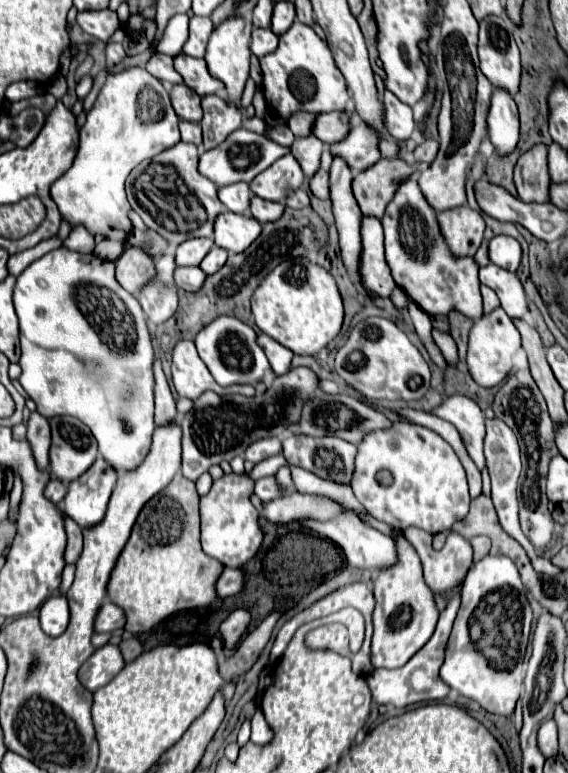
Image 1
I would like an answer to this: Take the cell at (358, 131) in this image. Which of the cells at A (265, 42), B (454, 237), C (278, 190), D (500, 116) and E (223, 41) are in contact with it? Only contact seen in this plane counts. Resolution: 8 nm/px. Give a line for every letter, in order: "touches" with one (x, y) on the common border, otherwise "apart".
A: apart
B: apart
C: apart
D: apart
E: apart

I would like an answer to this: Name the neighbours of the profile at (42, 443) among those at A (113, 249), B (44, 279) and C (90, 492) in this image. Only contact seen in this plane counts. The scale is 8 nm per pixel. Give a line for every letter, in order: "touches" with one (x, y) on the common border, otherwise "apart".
A: apart
B: touches (41, 414)
C: apart

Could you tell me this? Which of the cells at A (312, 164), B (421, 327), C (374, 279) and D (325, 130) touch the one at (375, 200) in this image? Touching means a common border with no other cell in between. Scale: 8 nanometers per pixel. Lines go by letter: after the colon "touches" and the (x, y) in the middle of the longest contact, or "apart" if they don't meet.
A: apart
B: apart
C: touches (371, 216)
D: apart

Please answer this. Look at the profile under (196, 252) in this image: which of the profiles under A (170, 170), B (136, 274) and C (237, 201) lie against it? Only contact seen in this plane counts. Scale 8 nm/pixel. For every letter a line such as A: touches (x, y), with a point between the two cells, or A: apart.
A: touches (193, 237)
B: apart
C: apart

